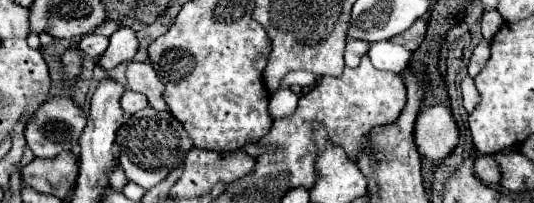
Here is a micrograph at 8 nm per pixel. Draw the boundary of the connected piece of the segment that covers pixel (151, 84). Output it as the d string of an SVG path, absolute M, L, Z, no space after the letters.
M130 63L126 69L126 81L128 81L128 89L144 93L156 111L168 109L168 105L162 99L164 85L158 81L150 63Z

